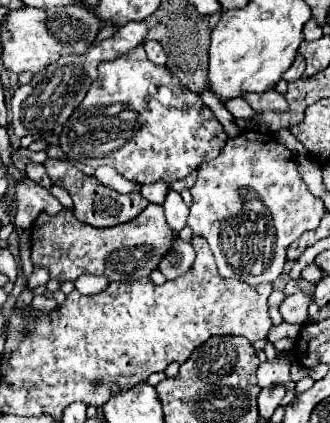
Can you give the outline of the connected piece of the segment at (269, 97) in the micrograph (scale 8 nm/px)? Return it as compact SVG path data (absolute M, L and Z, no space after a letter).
M267 89L263 93L245 93L243 99L255 109L255 111L271 111L271 109L279 109L285 111L287 109L287 101L281 93L277 93L275 89Z

